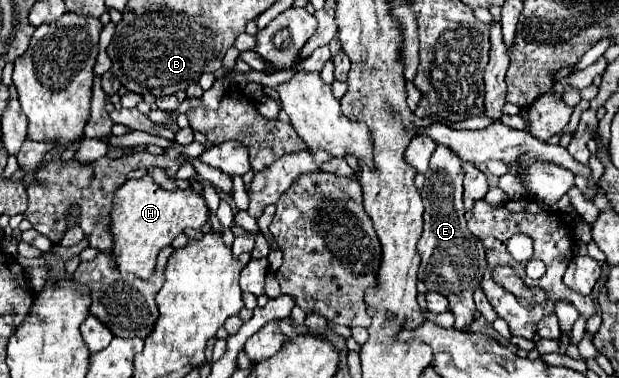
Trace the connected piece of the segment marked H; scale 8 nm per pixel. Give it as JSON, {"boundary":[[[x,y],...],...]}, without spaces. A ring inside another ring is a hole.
{"boundary":[[[149,175],[125,181],[113,193],[113,209],[109,215],[109,233],[113,237],[111,257],[119,273],[133,273],[139,279],[149,279],[155,273],[157,253],[171,245],[185,229],[201,231],[207,223],[207,203],[193,189],[161,189]]]}

